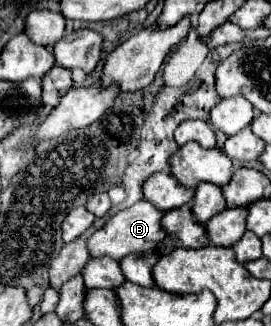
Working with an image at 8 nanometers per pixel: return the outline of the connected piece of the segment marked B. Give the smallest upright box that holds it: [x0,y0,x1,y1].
[88,200,164,260]

